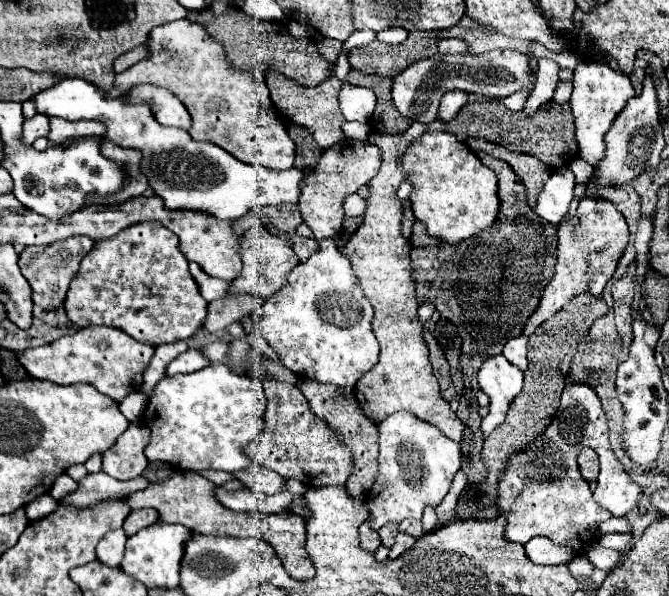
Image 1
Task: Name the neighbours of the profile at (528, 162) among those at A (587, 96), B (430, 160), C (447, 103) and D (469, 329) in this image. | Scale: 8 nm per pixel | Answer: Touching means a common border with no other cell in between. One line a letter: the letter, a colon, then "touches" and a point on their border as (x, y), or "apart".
A: apart
B: touches (469, 147)
C: apart
D: touches (513, 172)

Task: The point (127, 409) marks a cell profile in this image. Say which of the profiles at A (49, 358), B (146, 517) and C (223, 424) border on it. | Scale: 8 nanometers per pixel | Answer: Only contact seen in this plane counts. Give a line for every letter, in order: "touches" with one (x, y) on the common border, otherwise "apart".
A: touches (128, 394)
B: apart
C: touches (145, 409)

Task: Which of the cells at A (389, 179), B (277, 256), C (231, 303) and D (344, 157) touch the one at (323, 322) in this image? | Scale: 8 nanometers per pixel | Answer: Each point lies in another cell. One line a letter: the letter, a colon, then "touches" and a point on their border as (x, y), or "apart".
A: touches (372, 316)
B: touches (283, 283)
C: touches (258, 306)
D: touches (325, 238)

